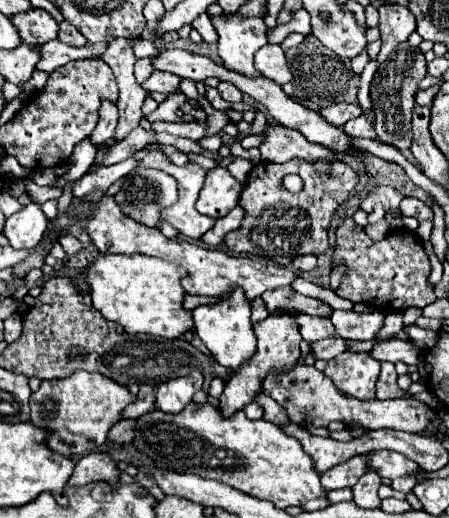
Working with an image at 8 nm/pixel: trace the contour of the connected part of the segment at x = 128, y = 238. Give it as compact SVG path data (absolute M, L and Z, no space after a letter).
M103 195L99 201L89 201L87 197L75 199L69 205L69 217L73 219L73 223L81 225L87 231L91 243L101 253L121 253L121 255L143 253L143 255L151 255L151 257L183 267L187 271L187 275L183 277L183 289L189 295L219 297L219 295L227 295L235 287L241 287L245 289L247 299L255 299L255 297L261 297L269 289L291 285L291 281L297 277L295 271L281 265L261 265L257 261L251 261L249 257L233 257L219 249L203 249L203 247L191 245L185 239L167 239L159 229L143 227L131 221L127 215L123 215L121 209L115 205L113 197L109 195Z

